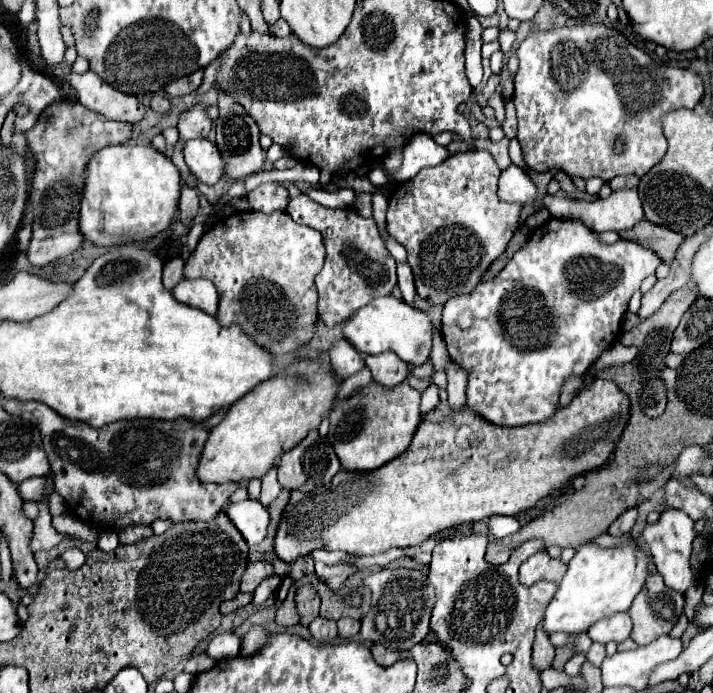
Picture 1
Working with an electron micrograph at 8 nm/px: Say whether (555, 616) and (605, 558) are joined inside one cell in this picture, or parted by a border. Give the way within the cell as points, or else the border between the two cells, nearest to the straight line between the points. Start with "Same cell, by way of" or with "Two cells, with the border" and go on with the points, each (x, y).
Same cell, by way of (590, 587)

